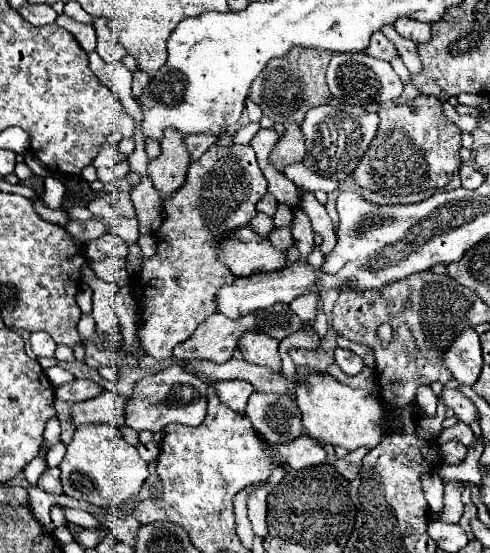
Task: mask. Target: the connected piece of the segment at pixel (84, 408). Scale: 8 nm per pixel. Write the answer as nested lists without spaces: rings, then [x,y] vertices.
[[[103,391],[99,397],[75,403],[71,407],[71,423],[73,427],[81,427],[87,423],[109,423],[119,429],[125,425],[125,405],[125,397]]]

